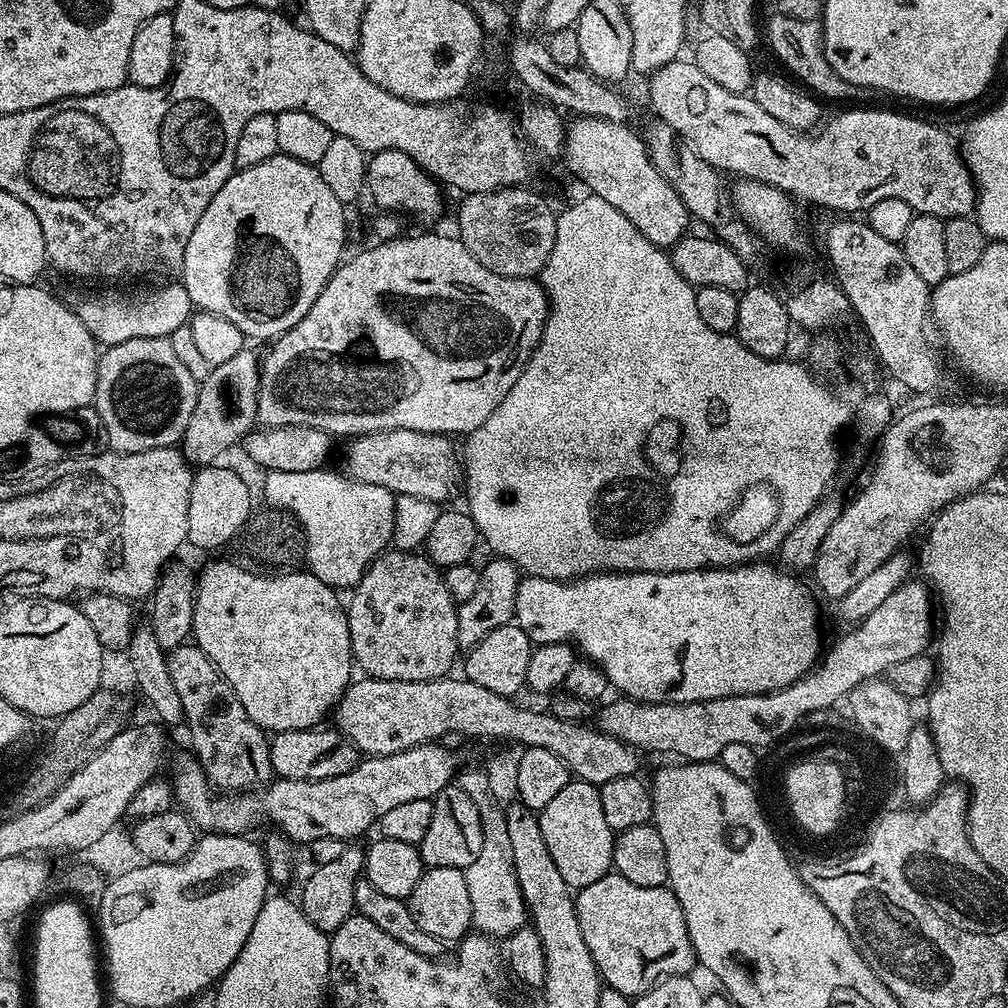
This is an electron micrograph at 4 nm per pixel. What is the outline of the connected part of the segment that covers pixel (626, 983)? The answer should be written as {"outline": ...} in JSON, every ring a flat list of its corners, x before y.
{"outline":[[609,874,575,893,578,926,600,972,600,979,618,994,635,998,665,976,686,976,697,967,696,951,686,930,682,906,671,887,634,886]]}

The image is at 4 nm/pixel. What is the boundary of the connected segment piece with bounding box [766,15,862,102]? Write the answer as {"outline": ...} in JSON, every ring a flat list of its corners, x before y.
{"outline":[[769,15,766,21,768,21,768,44,772,47,773,54,780,59,781,66,785,68,783,71,789,77,797,76,792,78,799,81,807,91,825,101,826,99,859,101,856,99,862,96,862,89,857,84,846,82,846,78,839,76,830,66,830,62,826,62,824,30,820,20,800,21,798,18]]}

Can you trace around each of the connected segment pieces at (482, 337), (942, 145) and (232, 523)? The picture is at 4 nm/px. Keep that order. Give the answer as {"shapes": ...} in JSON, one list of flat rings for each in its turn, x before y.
{"shapes":[[[428,232,425,236,406,236,376,242,373,248,357,254,353,260,345,259,326,282,322,294,310,306,310,310,288,332,271,341,268,353,263,353,260,365,260,389,258,390,257,421,268,428,281,428,287,424,294,426,314,426,333,438,348,436,355,438,382,430,418,430,419,432,439,432,467,434,478,430,494,410,510,394,510,386,518,382,542,338,544,324,548,321,550,301,544,293,539,279,526,277,502,277,488,270,478,262,470,250,455,235,439,236]],[[684,59,671,60,666,66,662,66,658,71,647,77,648,100,652,103,652,108,656,111,653,113,658,119,670,125,676,131,677,137,683,140,685,144,688,144,690,150,694,150,694,154,698,154,698,158,702,158,721,173,729,174,728,172,733,172,733,177,736,178,760,180,764,184,769,184,788,193,789,196,797,198,799,201,809,200,810,203,818,204,822,208,833,208,836,214,867,213,868,208,874,206,874,202,879,202,882,198,902,198,902,202,910,205,913,213,916,214,930,214,941,218,951,218,953,216,972,216,975,213,976,181,972,179,972,171,968,168,968,163,964,161,957,141,955,144,952,141,951,134,943,132,938,125,931,124,928,120,919,120,916,116,903,116,900,112,883,112,880,108,856,108,860,106,852,106,849,107,852,108,849,112,840,112,833,120,825,119,813,132,796,132,792,128,782,126,782,122,778,122,778,118,766,114,766,110,762,110,762,106,758,106,758,102,754,102,751,95,722,90,722,86,718,86,718,82,714,82,711,78,706,78,706,74,702,74,702,70,698,70,696,63,691,59]],[[204,466,193,475,190,486,190,514,186,514,187,543,196,548,220,548,228,544,249,523,252,492,232,468]]]}

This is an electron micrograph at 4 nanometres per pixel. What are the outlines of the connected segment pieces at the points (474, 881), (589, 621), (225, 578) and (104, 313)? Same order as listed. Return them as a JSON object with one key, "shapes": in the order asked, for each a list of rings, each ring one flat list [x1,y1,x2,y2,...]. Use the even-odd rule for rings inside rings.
{"shapes":[[[492,846,485,847,483,853,464,869,466,890,470,890,472,907,472,928,477,933,493,938,507,938,514,930,525,927,526,909,522,890,518,884,514,868,514,856,502,854]],[[753,562,730,568,699,568,693,572,598,572,567,582,525,575,518,586,514,620,531,638,533,645,571,642,587,659,602,669,609,685,620,691,617,693,630,700,640,700,643,704,689,704,695,700,717,700,727,696,776,692,811,672,822,652,820,628,816,625,816,608,808,597,809,589,804,589,796,581,799,579,795,575,776,568,771,568,768,562]],[[212,560,204,569,199,569,196,581,196,600,194,602,194,622,192,623,192,636,196,647,202,649,206,658,214,662,214,666,226,678,226,682,238,694,238,702,250,714,250,718,265,733,275,734,282,731,300,731,303,728,315,729,324,715,335,709,336,703,342,698,349,684,354,679,354,661,352,659,352,635,348,625,348,613,345,605,340,604,337,589,330,587,326,582,318,579,313,572,301,570,301,572,288,572,292,570,280,570,277,576,263,576,260,572,251,572,240,564,231,564,228,560]],[[183,283,164,284,153,292,112,292,109,296,96,296,75,309,76,316,90,330,97,345,107,346,118,342,130,342,130,338,171,337,178,326,192,318,194,305,186,294]]]}

